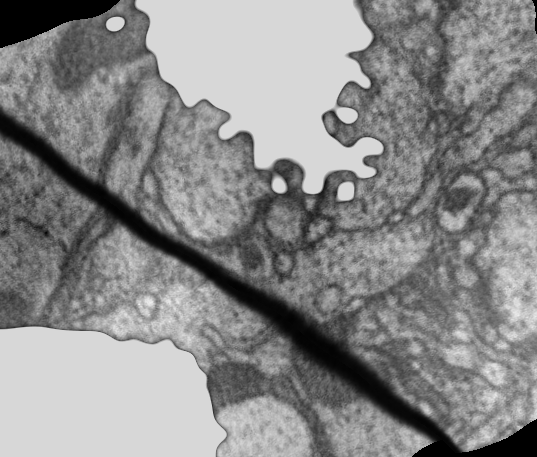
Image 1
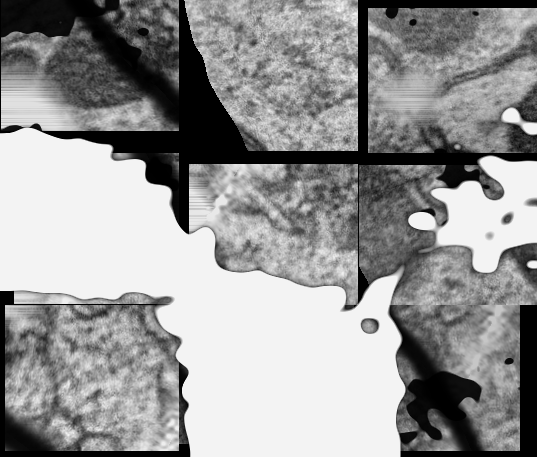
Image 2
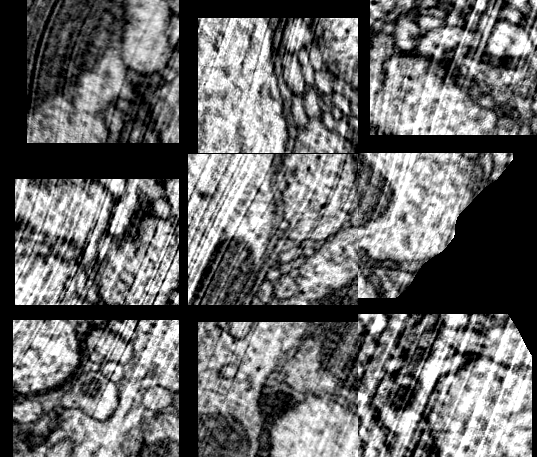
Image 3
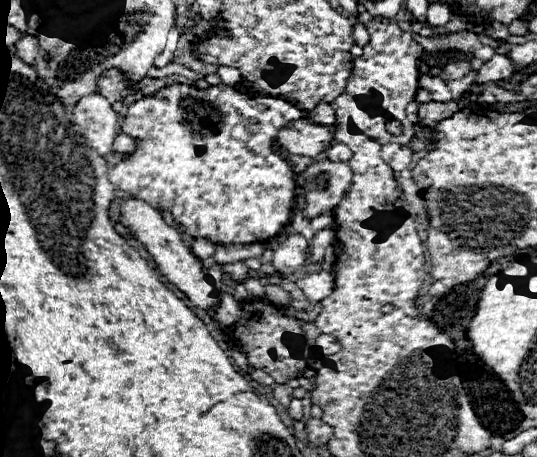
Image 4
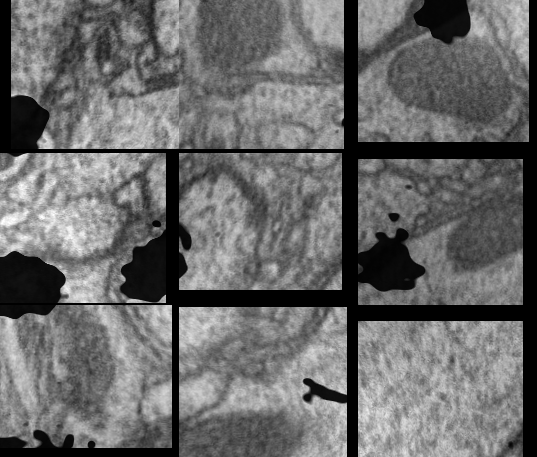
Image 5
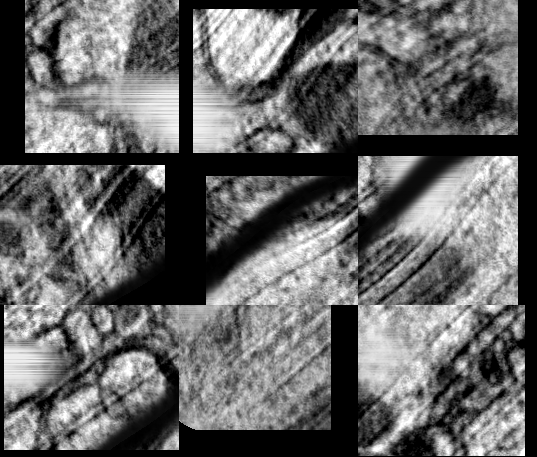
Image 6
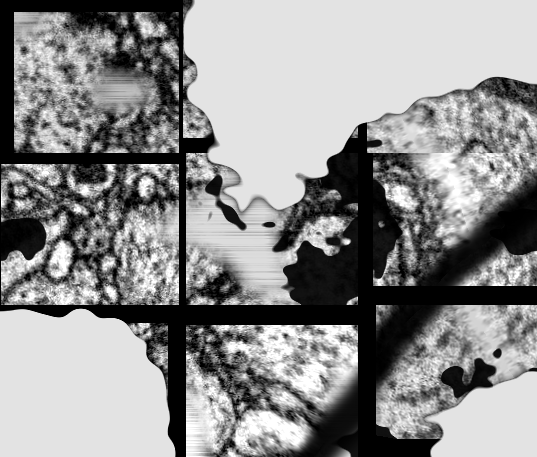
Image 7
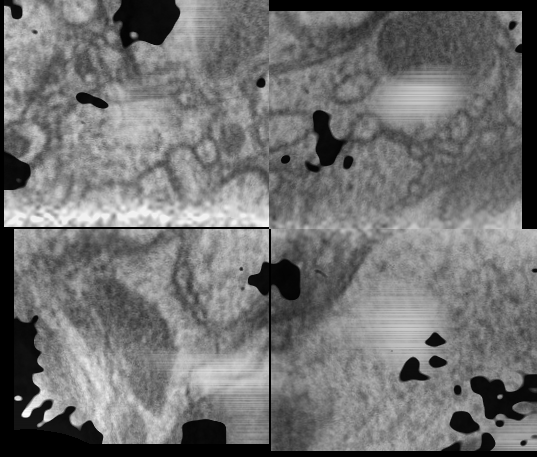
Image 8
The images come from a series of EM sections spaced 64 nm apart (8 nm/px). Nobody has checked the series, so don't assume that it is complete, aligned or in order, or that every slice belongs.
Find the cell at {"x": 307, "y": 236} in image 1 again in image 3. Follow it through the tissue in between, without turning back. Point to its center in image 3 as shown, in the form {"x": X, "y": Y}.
{"x": 125, "y": 326}

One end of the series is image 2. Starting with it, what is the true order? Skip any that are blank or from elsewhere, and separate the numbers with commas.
2, 6, 8, 5, 3, 7, 4, 1

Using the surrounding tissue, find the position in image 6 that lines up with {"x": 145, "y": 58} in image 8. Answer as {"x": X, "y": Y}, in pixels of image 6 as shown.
{"x": 72, "y": 66}

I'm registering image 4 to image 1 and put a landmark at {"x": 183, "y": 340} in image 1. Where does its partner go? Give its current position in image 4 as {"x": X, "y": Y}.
{"x": 381, "y": 331}

